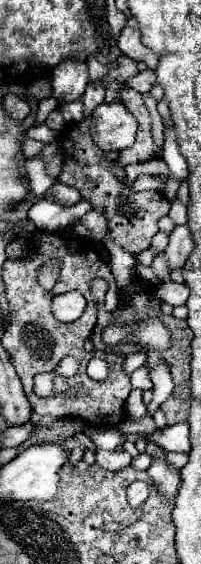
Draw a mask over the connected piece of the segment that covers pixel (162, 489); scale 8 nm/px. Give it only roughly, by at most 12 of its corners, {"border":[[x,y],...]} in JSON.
{"border":[[165,457],[147,469],[159,493],[175,497],[179,471]]}

